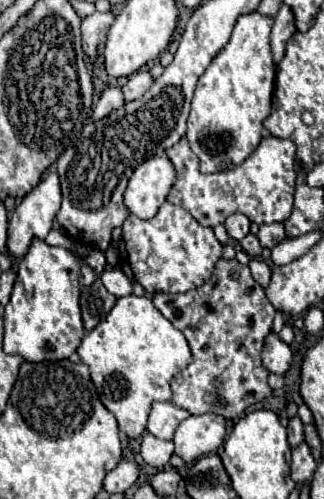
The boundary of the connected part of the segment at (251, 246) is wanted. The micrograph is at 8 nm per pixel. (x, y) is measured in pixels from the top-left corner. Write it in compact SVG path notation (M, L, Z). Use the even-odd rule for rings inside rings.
M246 234L242 240L240 240L240 246L242 250L250 256L250 258L258 258L260 252L262 252L262 246L258 242L258 238L254 234Z

